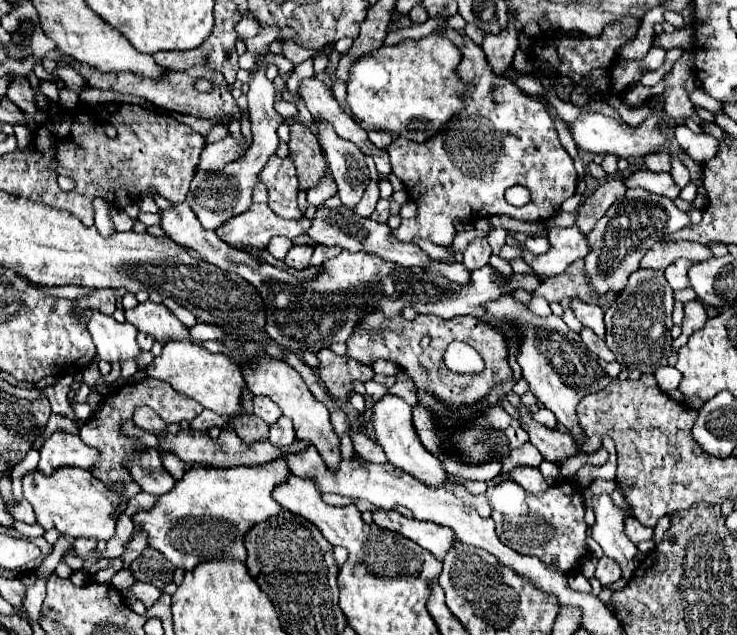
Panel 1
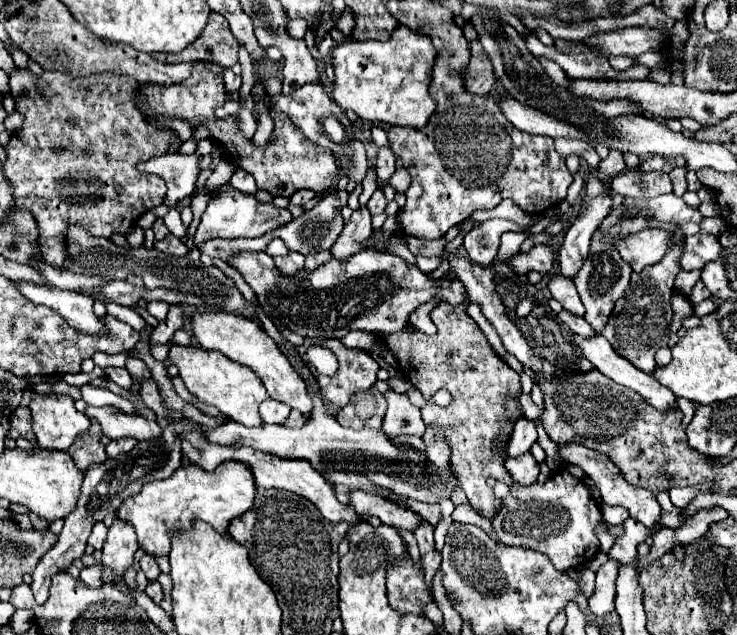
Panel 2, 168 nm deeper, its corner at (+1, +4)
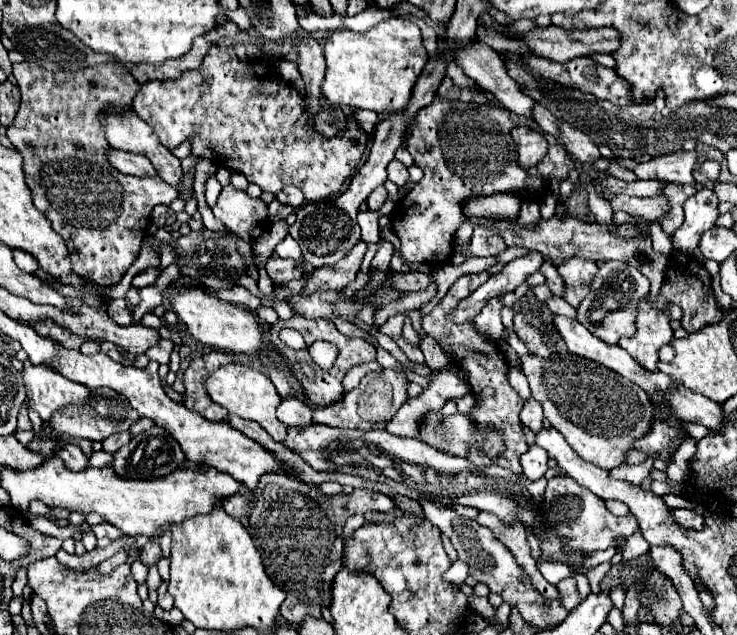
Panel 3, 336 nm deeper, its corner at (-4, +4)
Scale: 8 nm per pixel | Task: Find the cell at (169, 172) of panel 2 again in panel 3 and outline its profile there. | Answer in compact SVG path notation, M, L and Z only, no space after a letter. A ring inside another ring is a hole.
M112 148L110 150L110 164L114 164L114 168L118 168L122 174L132 174L132 176L156 176L156 168L152 166L152 162L142 156L142 154L132 154L132 152L122 152Z

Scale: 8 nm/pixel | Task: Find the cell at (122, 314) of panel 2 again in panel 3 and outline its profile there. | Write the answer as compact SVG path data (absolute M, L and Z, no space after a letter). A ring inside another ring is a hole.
M14 250L14 262L24 270L24 272L30 272L34 274L38 270L38 262L34 260L32 254L24 252L24 250Z

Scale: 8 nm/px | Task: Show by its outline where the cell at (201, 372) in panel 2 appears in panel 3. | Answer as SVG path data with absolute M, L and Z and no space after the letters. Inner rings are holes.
M234 362L234 364L226 364L226 366L220 366L216 368L206 380L204 380L204 386L210 394L210 398L220 404L222 408L226 408L230 414L238 414L240 418L246 418L246 420L254 420L258 422L276 442L282 442L286 438L286 426L276 418L276 406L280 404L280 396L274 388L274 384L256 368L250 368L250 366L244 366L240 362Z

